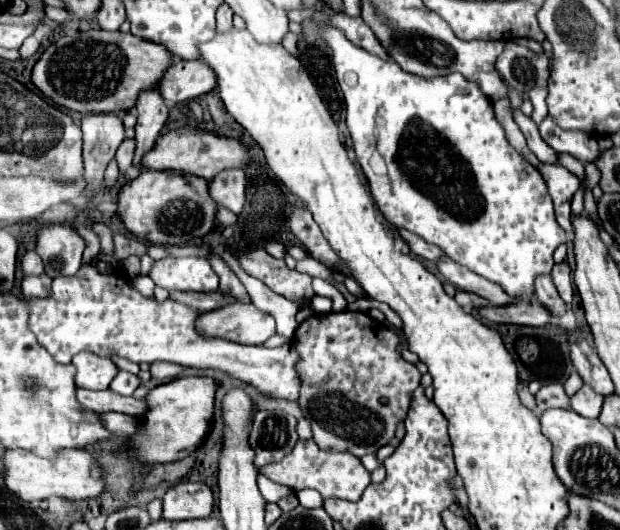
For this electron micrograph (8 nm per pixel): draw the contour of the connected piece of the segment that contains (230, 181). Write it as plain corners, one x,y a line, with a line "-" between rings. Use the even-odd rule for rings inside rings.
226,170
210,180
210,194
218,206
224,206
234,214
242,214
246,204
246,186
248,176
244,170

